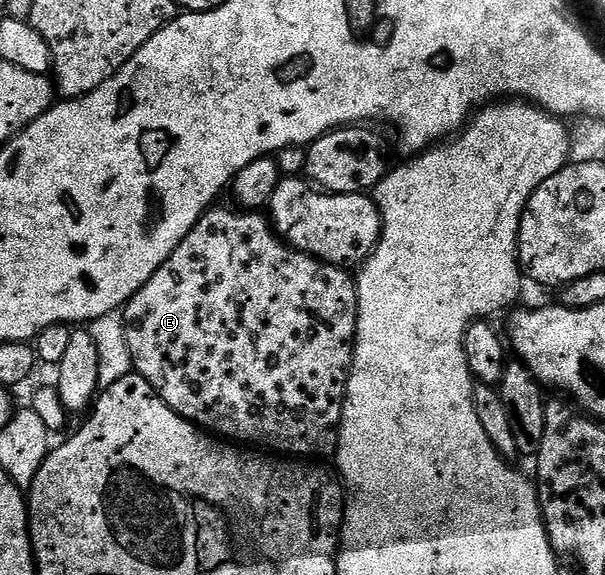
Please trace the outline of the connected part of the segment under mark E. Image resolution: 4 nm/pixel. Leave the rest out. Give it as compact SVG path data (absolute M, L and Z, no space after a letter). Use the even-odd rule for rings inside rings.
M213 207L202 215L200 222L192 228L190 235L186 235L186 239L182 239L170 259L166 259L166 263L162 263L162 267L154 271L152 278L124 306L122 312L126 343L130 347L133 370L151 383L158 396L178 416L185 417L193 425L199 425L217 438L227 439L244 447L259 447L261 450L287 455L292 459L331 458L340 442L340 420L356 346L358 295L353 274L336 265L327 265L317 257L297 253L276 234L271 220L263 212L241 211L236 207L220 208Z

